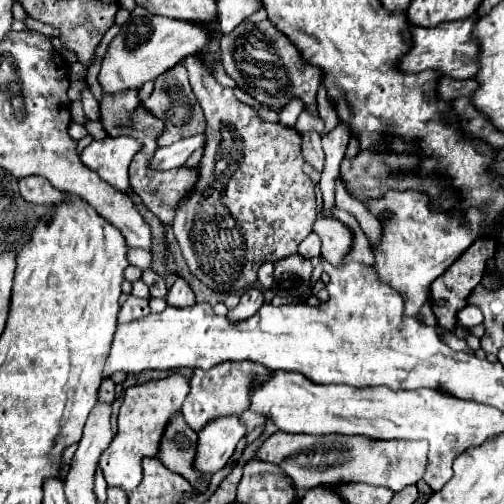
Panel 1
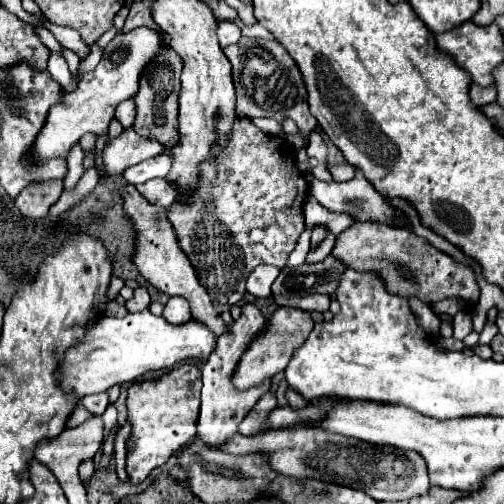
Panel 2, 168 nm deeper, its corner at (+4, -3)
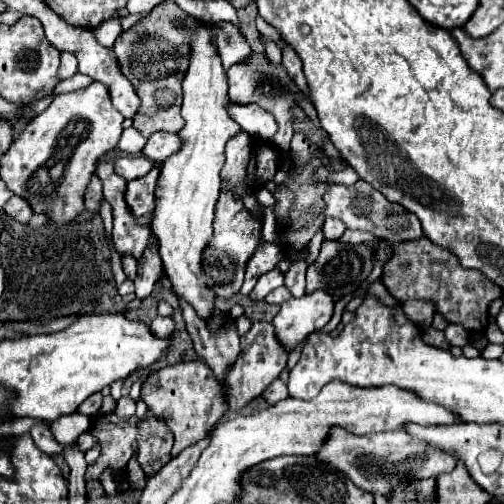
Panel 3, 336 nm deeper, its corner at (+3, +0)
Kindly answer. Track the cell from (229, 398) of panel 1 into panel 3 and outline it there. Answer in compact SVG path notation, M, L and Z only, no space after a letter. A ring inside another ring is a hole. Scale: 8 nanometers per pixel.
M317 289L311 295L281 303L281 311L273 319L279 341L291 351L309 333L321 329L331 321L333 307L335 307L333 297L323 289Z

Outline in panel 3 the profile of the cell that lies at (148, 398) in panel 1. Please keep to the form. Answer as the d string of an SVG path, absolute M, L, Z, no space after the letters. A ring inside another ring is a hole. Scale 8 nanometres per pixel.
M203 361L177 363L155 371L143 383L141 399L147 403L147 409L153 409L153 413L171 427L175 435L173 455L179 455L185 447L205 439L213 425L229 413L225 387L215 379L213 371Z

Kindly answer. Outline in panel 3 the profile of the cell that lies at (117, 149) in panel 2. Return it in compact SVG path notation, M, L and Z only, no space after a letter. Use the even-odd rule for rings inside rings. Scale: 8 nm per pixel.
M153 133L143 149L143 155L155 163L163 163L167 157L171 157L173 153L177 153L183 145L183 139L177 133Z

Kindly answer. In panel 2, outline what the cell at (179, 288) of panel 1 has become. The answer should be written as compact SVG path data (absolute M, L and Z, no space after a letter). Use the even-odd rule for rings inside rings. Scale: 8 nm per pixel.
M170 296L166 308L164 308L164 318L172 324L182 324L184 320L190 320L190 306L184 298L180 296Z

